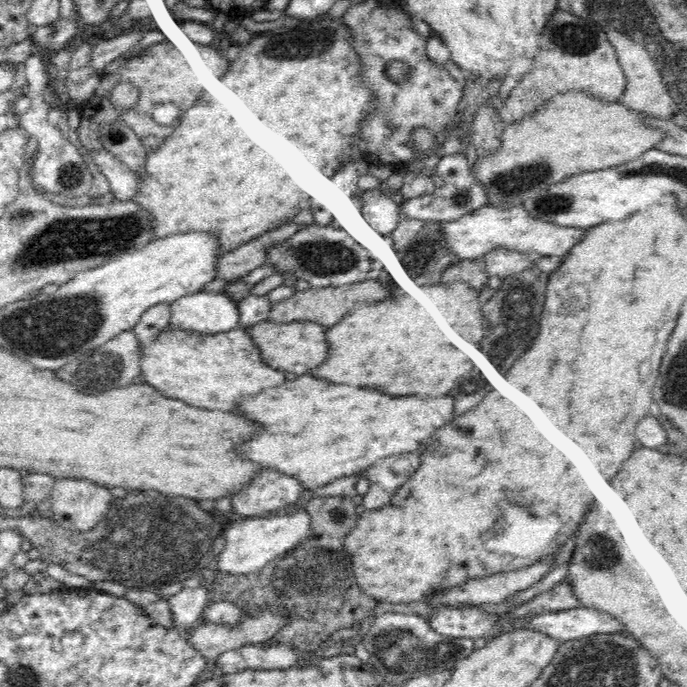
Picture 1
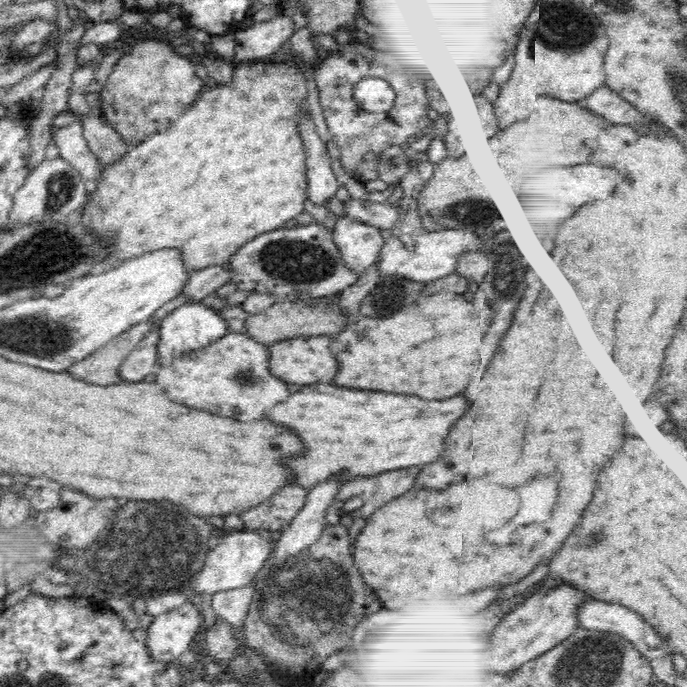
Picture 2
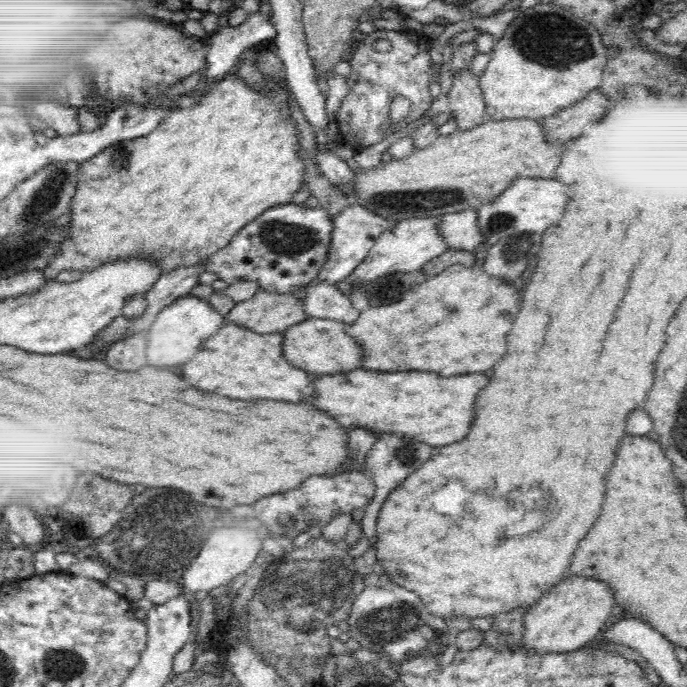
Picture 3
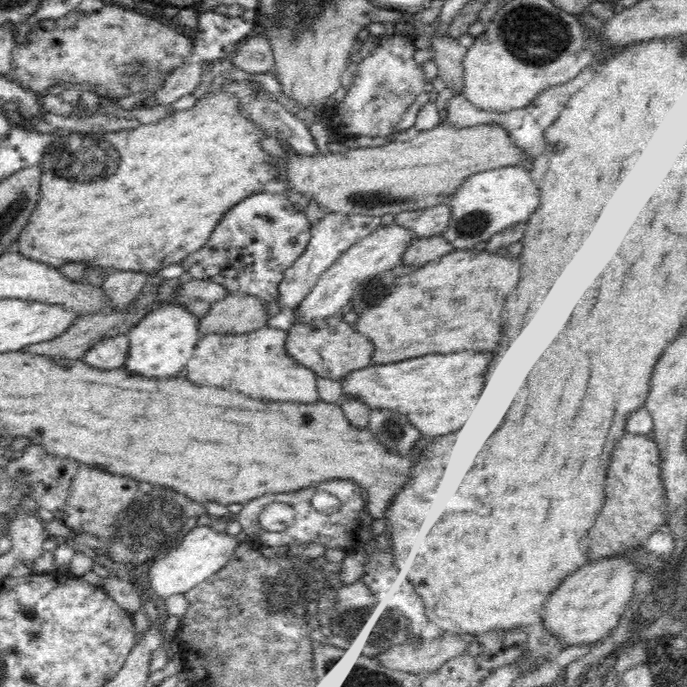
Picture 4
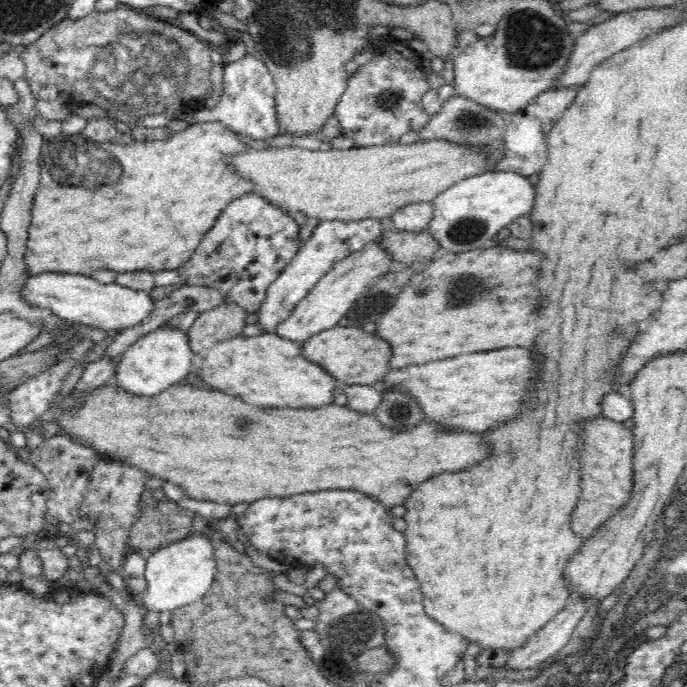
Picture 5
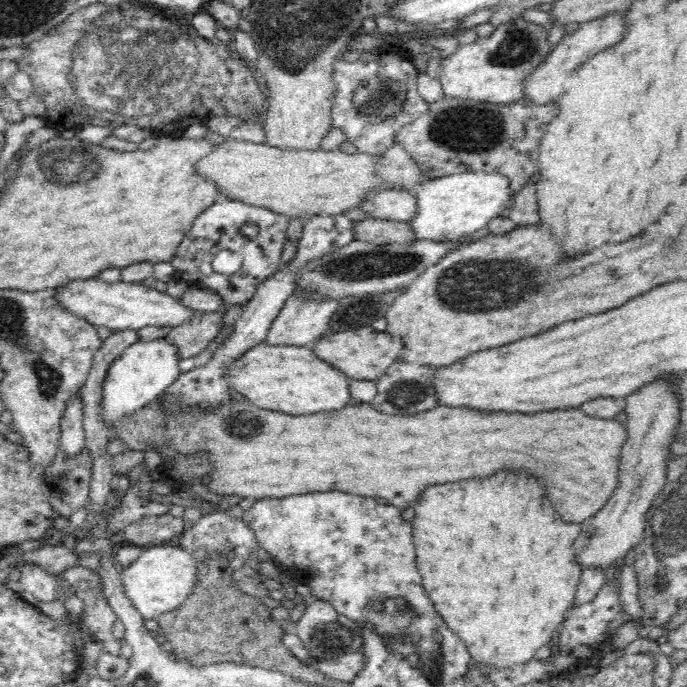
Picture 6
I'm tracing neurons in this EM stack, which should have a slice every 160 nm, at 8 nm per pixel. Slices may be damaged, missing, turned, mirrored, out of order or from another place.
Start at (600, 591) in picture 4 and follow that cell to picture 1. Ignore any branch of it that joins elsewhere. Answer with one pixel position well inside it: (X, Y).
(500, 671)

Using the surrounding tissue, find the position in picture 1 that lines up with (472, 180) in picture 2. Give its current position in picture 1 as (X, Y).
(490, 156)

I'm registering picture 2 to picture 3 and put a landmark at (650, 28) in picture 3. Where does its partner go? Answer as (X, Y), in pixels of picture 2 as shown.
(653, 16)

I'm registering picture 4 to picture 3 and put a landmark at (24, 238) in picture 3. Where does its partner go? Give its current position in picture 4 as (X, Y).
(12, 230)

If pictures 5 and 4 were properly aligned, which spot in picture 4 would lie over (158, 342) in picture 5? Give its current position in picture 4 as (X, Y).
(151, 338)

